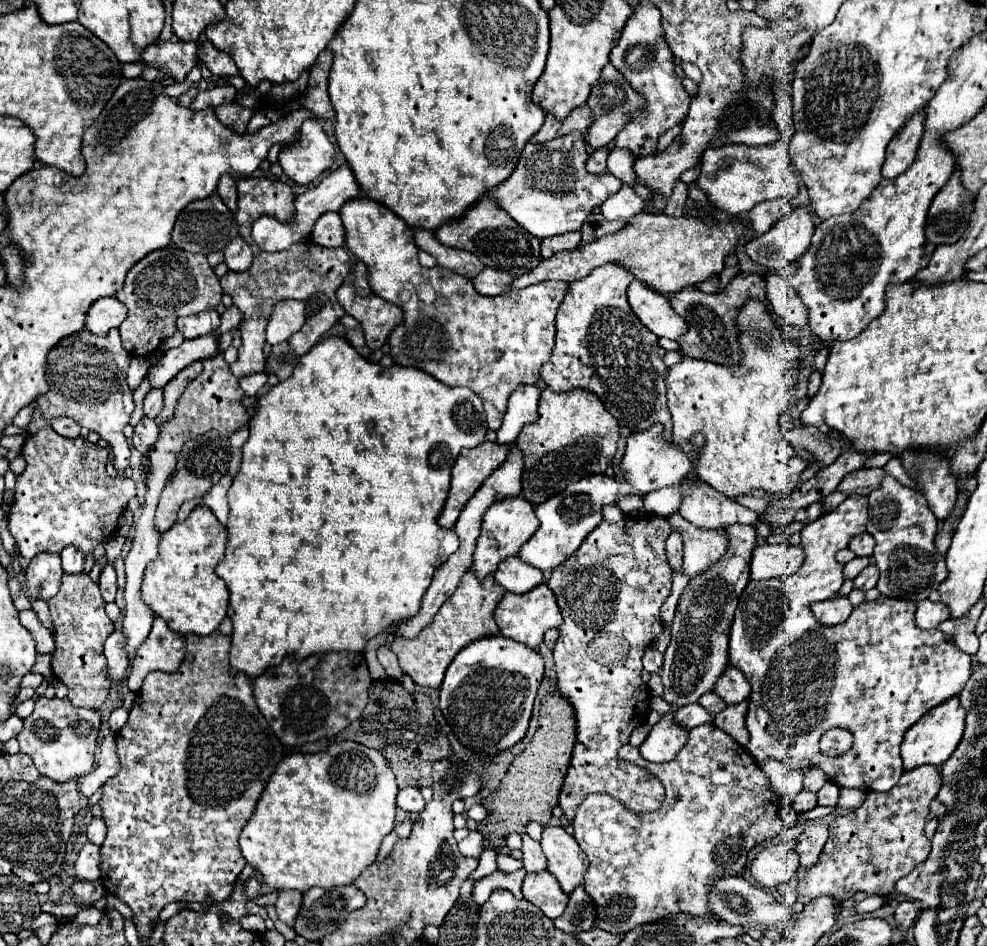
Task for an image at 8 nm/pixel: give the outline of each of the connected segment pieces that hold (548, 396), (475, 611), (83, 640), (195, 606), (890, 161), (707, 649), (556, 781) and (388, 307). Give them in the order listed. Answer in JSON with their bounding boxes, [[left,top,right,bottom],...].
[[517,387,619,505],[391,569,505,687],[49,573,115,709],[143,505,229,635],[883,111,925,179],[661,525,757,707],[479,691,577,853],[337,283,403,349]]

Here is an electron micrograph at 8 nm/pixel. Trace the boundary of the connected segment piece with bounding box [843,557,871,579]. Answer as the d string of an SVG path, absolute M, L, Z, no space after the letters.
M855 557L853 561L849 561L849 563L843 567L843 575L845 575L845 579L853 579L853 577L855 577L857 573L861 573L869 563L871 563L871 559Z

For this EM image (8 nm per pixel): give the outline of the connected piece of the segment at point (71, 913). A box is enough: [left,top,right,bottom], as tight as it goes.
[53,903,79,921]

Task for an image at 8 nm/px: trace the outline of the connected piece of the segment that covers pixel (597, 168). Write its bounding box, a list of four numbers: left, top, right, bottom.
[587,147,609,175]

